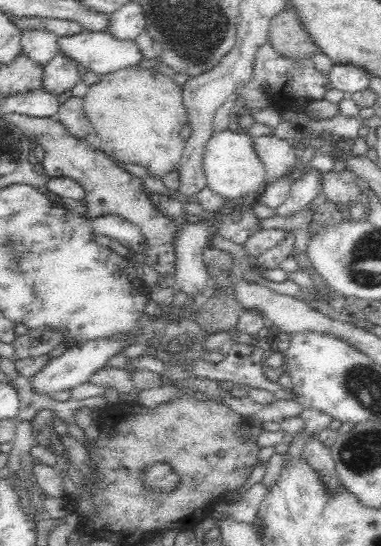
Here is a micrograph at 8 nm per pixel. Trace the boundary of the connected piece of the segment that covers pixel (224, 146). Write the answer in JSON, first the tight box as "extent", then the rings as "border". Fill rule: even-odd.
{"extent":[202,127,266,200],"border":[[[228,127],[213,130],[203,153],[202,167],[207,186],[221,197],[247,194],[251,200],[254,200],[263,189],[266,180],[266,170],[259,153],[255,150],[255,139],[246,130],[235,132]]]}

